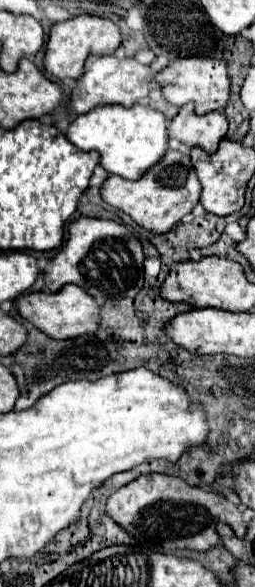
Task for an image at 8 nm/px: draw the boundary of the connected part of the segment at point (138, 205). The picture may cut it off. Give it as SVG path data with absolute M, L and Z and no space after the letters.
M167 151L159 165L153 165L141 179L127 181L117 175L109 175L101 185L101 197L105 203L127 213L137 225L153 233L167 233L183 215L199 203L201 183L189 161L189 155L181 151Z

